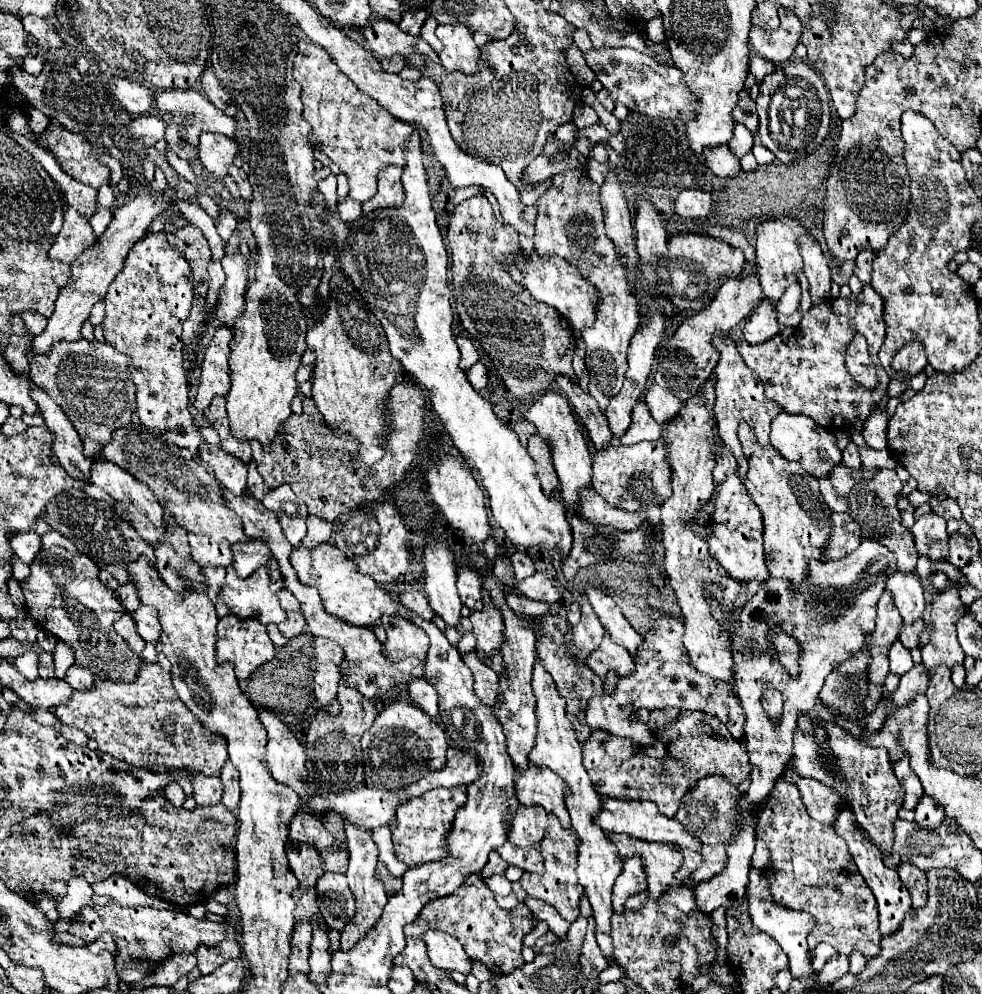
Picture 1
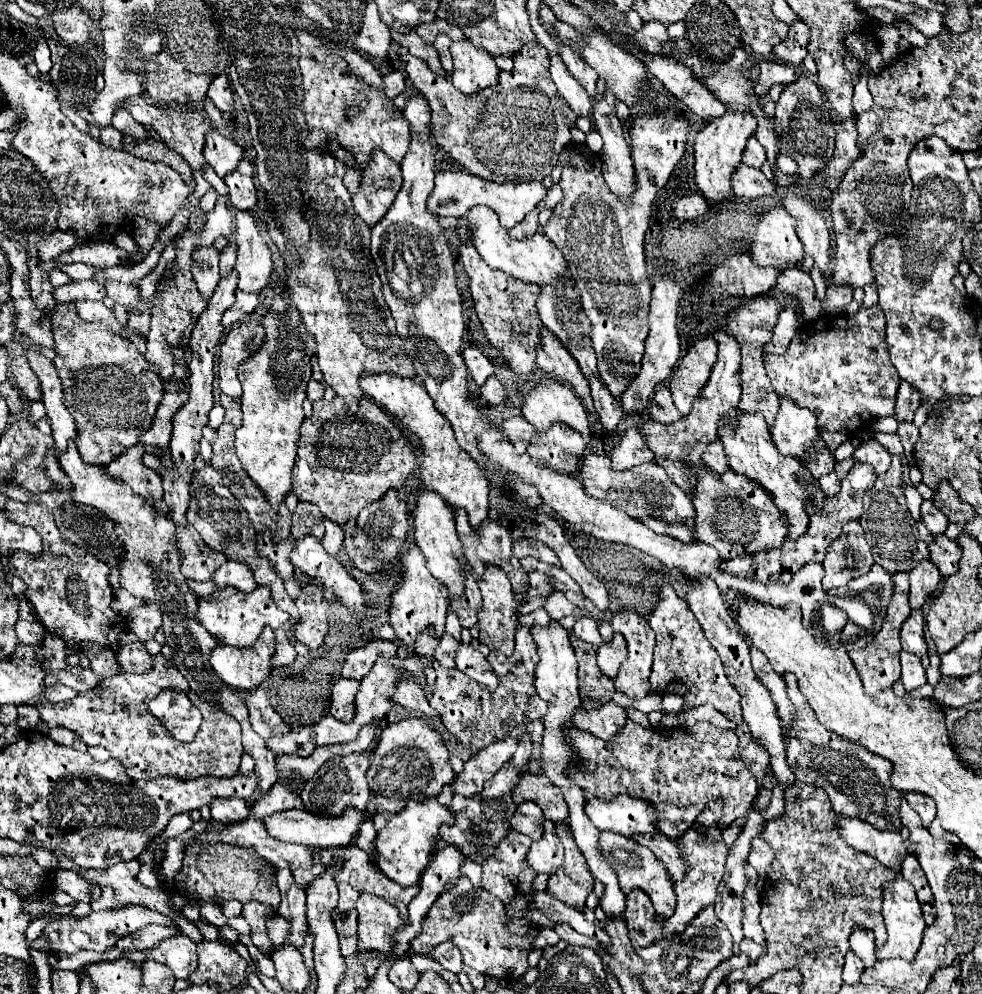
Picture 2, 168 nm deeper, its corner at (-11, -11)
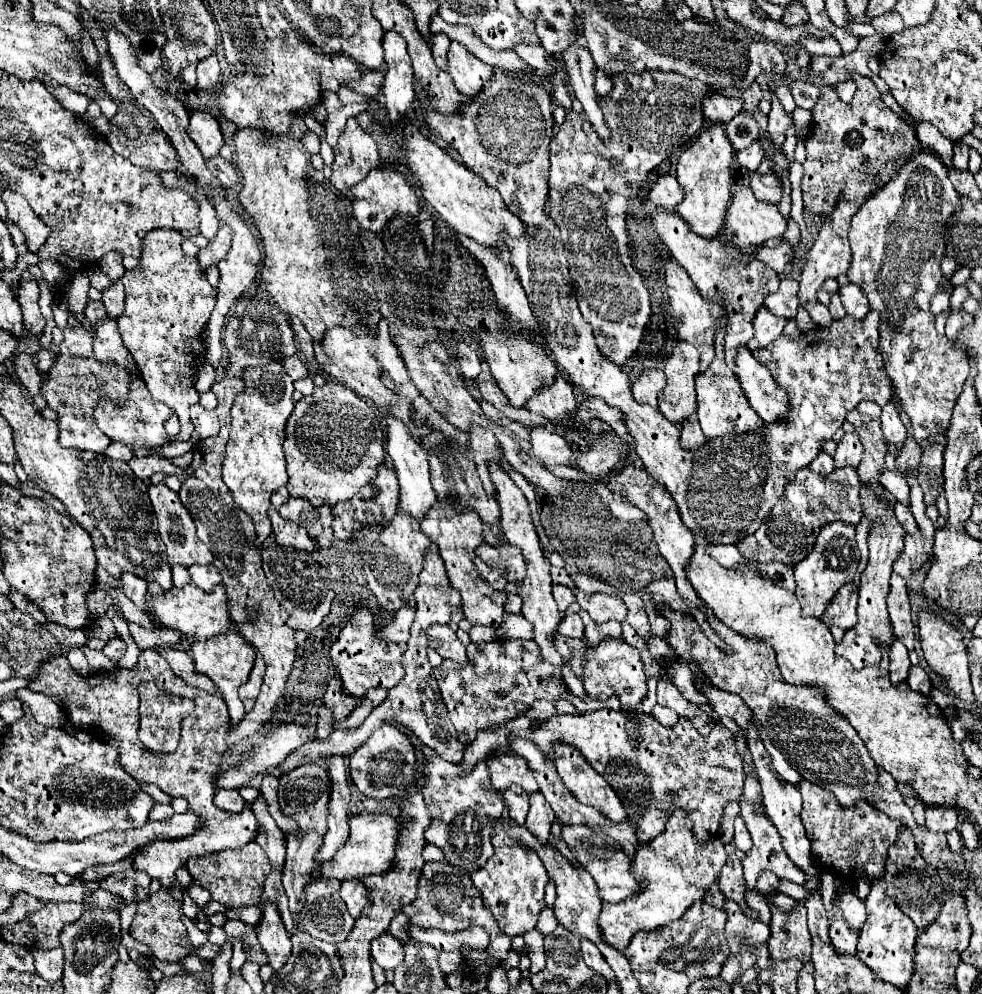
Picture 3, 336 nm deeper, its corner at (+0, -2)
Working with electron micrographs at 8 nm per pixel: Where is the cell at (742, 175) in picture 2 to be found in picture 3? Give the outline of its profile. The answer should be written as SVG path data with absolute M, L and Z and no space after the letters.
M741 169L741 177L749 183L749 189L753 191L753 195L757 199L767 199L771 203L779 203L781 195L779 195L779 181L775 179L773 173L759 173L759 171L747 171L747 169Z

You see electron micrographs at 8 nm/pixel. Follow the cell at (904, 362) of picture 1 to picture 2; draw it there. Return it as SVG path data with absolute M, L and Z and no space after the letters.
M900 382L900 388L898 388L898 394L896 394L894 418L898 422L912 422L918 406L920 406L920 392L910 388L910 384Z

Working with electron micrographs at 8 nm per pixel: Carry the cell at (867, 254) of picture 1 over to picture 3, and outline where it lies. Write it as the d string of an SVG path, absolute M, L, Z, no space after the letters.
M849 283L849 285L841 287L839 293L841 293L841 301L843 301L843 305L845 305L845 309L851 317L863 319L867 315L869 303L867 303L867 297L865 297L863 289L859 289L859 285Z

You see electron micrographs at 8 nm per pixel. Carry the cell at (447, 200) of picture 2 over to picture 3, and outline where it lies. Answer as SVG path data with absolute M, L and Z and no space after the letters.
M373 169L361 183L357 183L351 189L355 201L353 201L353 215L357 217L357 221L361 223L363 229L379 233L383 229L383 225L391 219L391 215L397 213L409 213L409 215L417 215L417 211L421 209L421 199L417 195L417 189L411 181L407 181L399 171L395 169Z

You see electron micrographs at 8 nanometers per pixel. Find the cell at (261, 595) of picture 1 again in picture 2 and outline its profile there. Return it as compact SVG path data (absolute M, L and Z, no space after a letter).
M258 586L254 592L240 592L236 588L222 588L210 596L198 598L198 612L194 612L194 620L198 620L218 642L238 648L248 648L258 640L264 626L280 628L288 622L288 614L282 612L274 600L270 598L270 590L266 586Z

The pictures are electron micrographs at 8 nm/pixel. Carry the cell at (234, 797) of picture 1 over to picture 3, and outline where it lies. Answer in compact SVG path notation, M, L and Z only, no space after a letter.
M231 629L227 635L223 635L223 639L205 639L201 643L193 643L191 655L193 655L193 661L195 661L195 671L207 675L219 687L219 691L223 693L223 699L227 701L227 707L229 707L231 723L233 725L239 723L243 719L245 709L241 705L237 689L247 681L247 677L253 669L255 647L237 629Z

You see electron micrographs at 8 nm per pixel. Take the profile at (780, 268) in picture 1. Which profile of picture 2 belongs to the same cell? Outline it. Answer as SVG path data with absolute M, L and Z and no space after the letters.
M780 206L762 214L756 224L756 234L748 248L754 264L788 268L804 260L802 242L794 230L796 220Z

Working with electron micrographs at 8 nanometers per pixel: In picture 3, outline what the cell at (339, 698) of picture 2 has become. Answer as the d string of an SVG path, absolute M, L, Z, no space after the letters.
M335 669L335 675L329 679L327 683L327 691L323 695L323 705L327 705L333 713L333 717L337 721L343 721L353 709L355 705L359 703L359 699L351 697L351 695L345 695L343 693L343 687L341 687L341 679L337 675L337 669Z

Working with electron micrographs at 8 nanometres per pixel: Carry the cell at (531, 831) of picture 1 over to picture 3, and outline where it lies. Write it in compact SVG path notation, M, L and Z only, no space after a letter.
M511 785L507 791L503 791L503 799L507 801L509 817L515 823L525 823L529 811L529 793L517 785Z

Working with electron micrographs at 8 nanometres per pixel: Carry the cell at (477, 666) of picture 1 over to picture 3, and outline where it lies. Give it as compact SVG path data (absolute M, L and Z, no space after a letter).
M433 625L429 631L429 639L431 639L431 647L443 657L443 659L451 659L457 663L467 663L467 653L463 643L457 639L455 631L451 631L447 625Z

